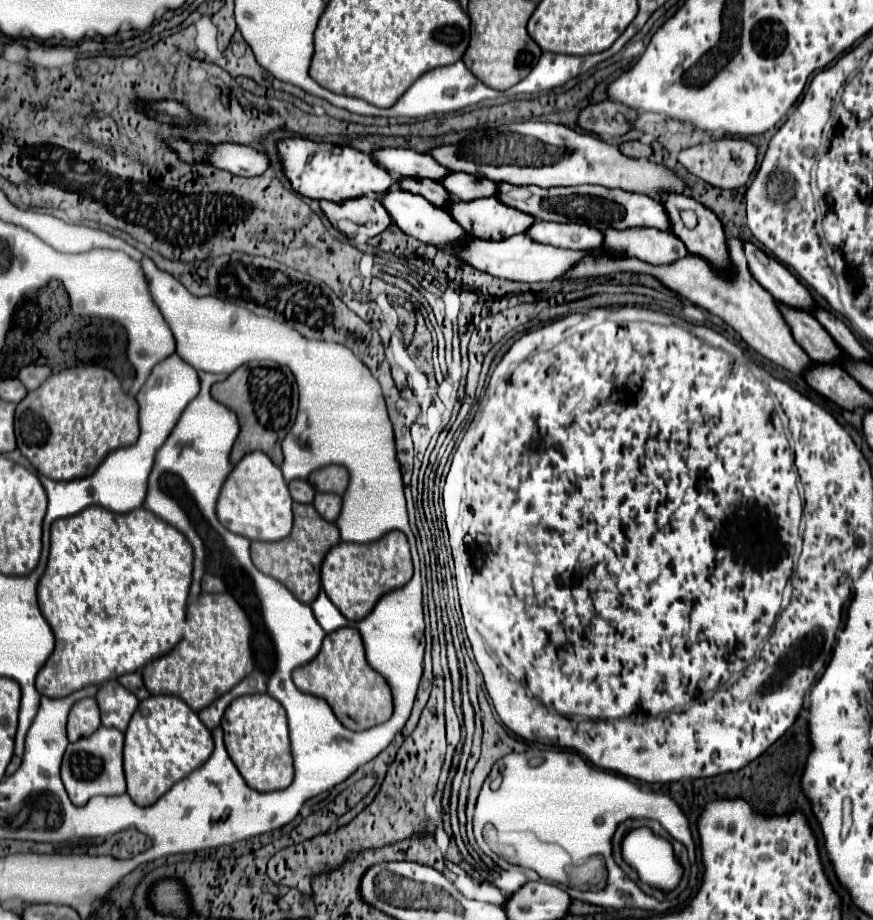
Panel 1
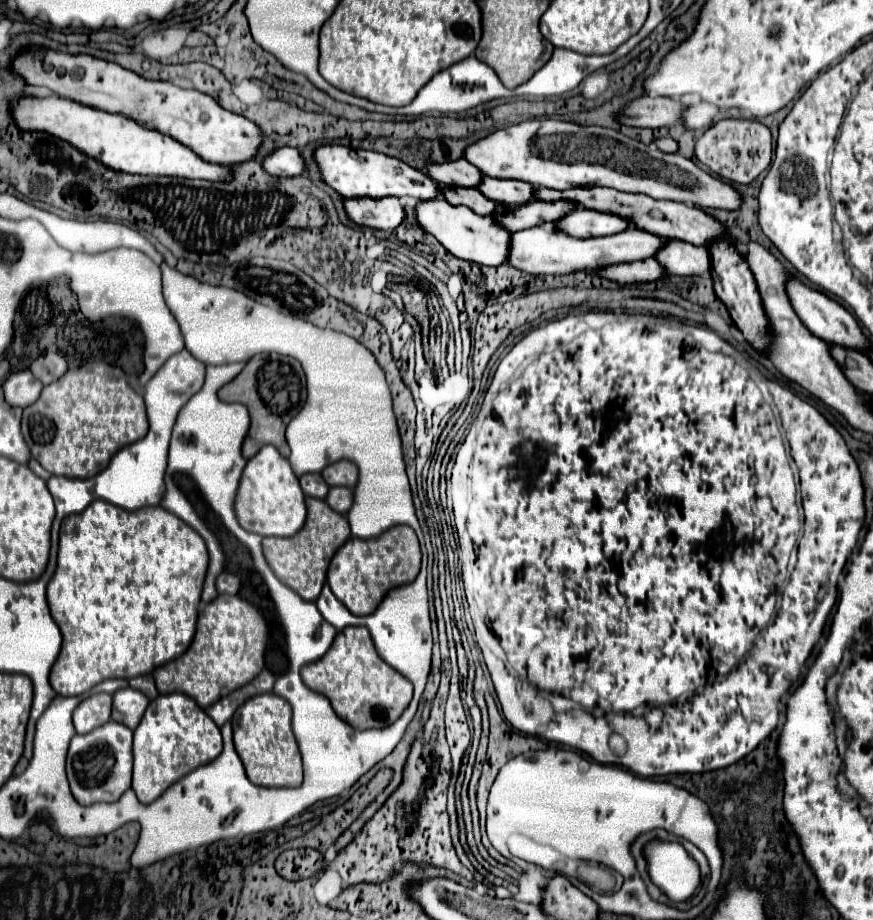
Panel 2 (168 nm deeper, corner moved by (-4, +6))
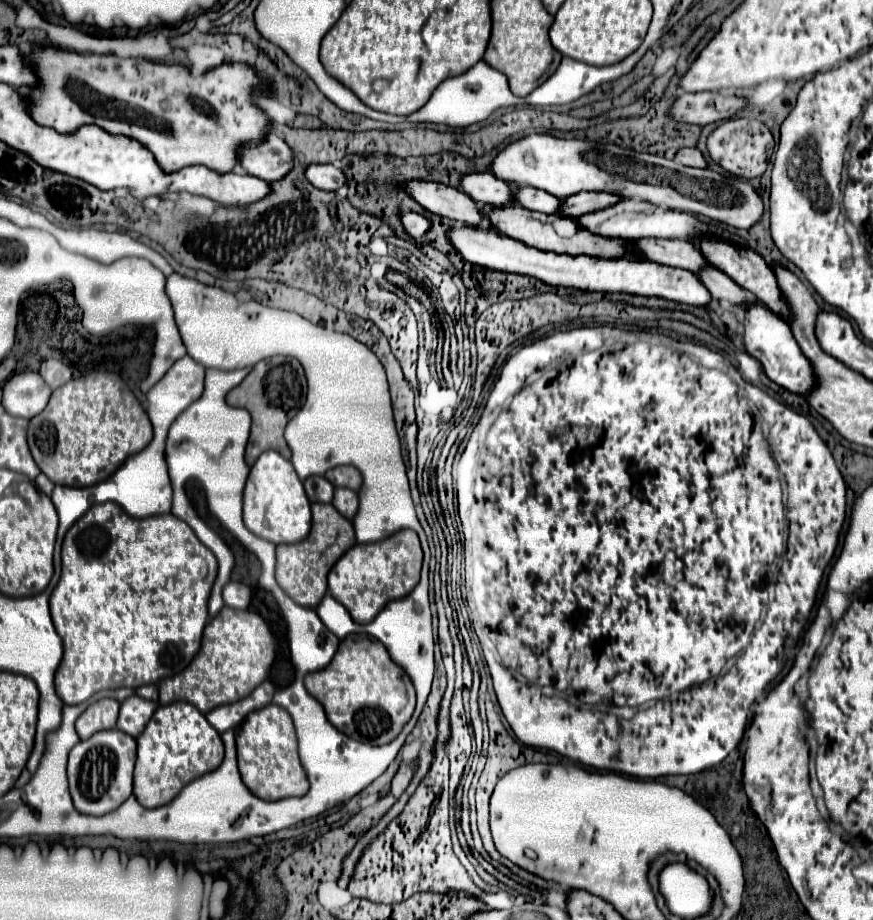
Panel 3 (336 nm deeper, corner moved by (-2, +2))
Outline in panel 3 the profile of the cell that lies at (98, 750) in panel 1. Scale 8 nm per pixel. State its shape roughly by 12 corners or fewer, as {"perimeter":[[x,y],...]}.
{"perimeter":[[113,728],[69,752],[81,814],[103,816],[133,794],[135,738]]}

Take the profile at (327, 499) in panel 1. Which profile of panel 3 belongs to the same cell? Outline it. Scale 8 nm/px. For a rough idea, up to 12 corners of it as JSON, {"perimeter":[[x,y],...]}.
{"perimeter":[[337,488],[333,506],[347,516],[359,508],[357,492]]}

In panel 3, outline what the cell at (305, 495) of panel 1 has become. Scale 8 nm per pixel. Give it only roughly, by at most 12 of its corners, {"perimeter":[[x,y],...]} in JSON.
{"perimeter":[[325,476],[305,480],[311,502],[331,502],[335,486]]}

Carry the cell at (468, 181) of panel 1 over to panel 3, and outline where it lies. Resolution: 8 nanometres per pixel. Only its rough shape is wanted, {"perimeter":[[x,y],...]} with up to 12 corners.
{"perimeter":[[533,186],[519,188],[515,200],[527,210],[559,214],[563,198]]}

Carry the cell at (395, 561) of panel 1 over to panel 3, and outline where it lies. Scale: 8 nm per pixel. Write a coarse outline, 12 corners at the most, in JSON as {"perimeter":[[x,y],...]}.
{"perimeter":[[415,530],[349,548],[329,594],[357,624],[419,582]]}

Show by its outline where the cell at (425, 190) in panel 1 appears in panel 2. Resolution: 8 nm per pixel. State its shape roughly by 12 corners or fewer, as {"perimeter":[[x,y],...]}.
{"perimeter":[[441,188],[453,206],[467,206],[479,216],[503,212],[477,188]]}

